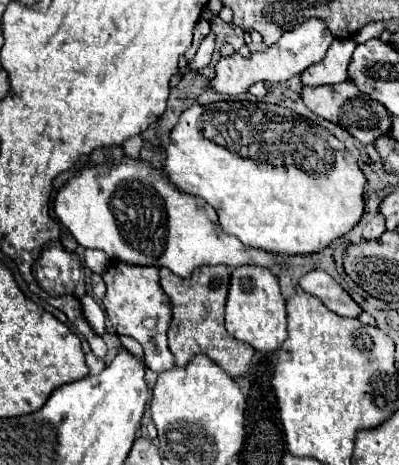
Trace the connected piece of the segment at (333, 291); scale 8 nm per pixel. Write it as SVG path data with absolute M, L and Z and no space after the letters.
M312 270L304 274L298 282L298 286L306 292L316 296L320 302L324 302L332 312L340 316L352 316L356 318L362 310L360 306L340 288L340 284L322 270Z

